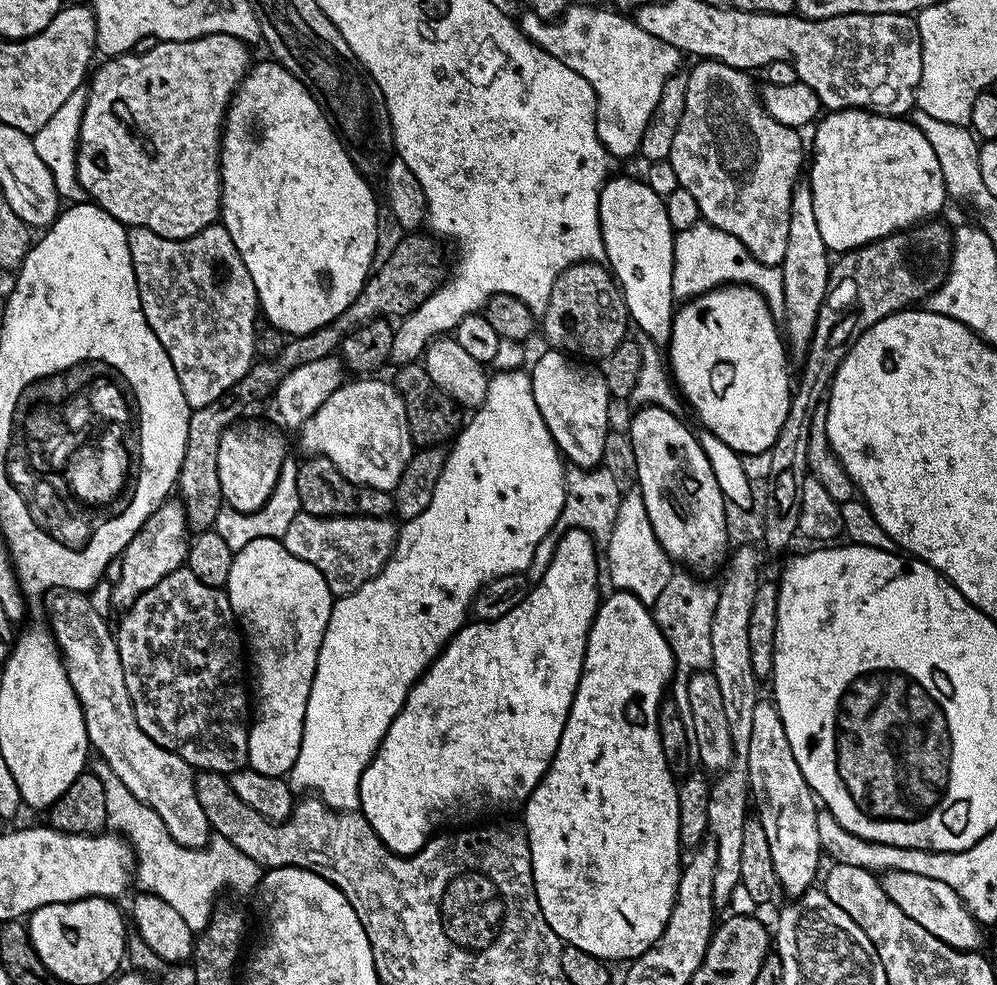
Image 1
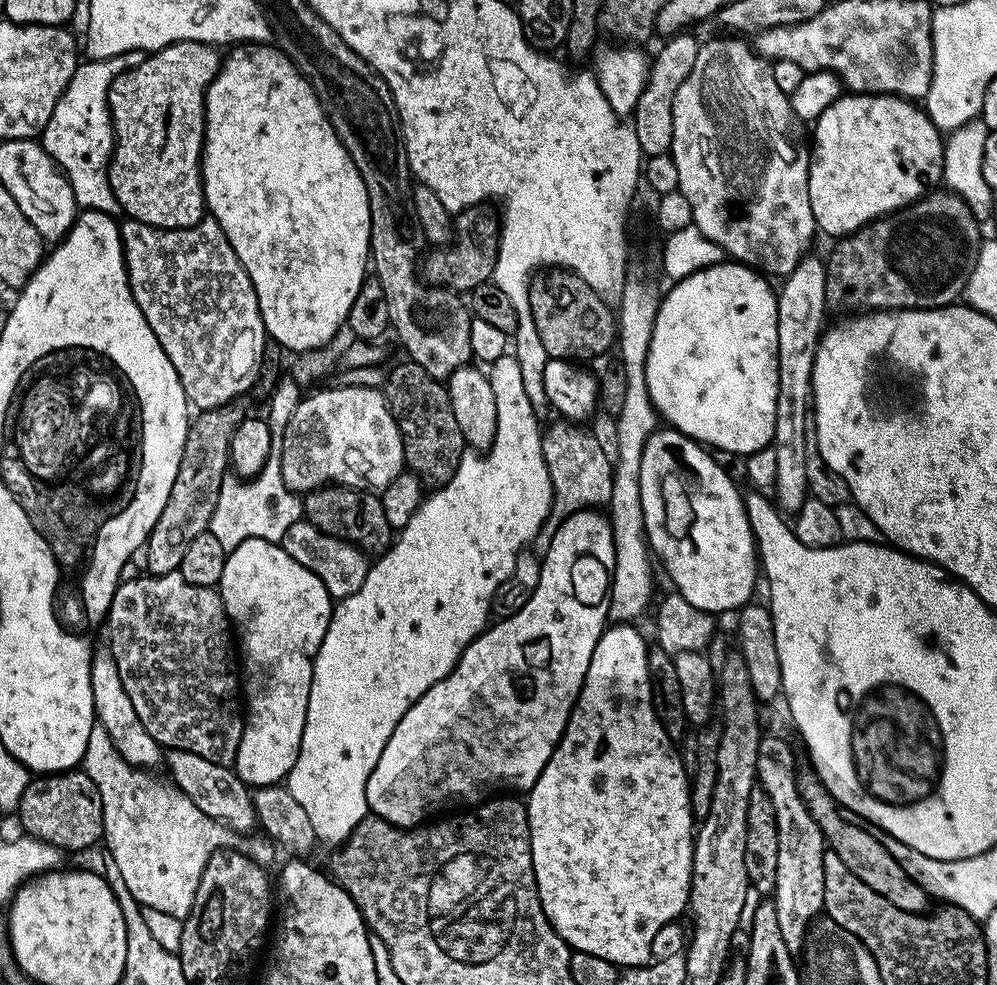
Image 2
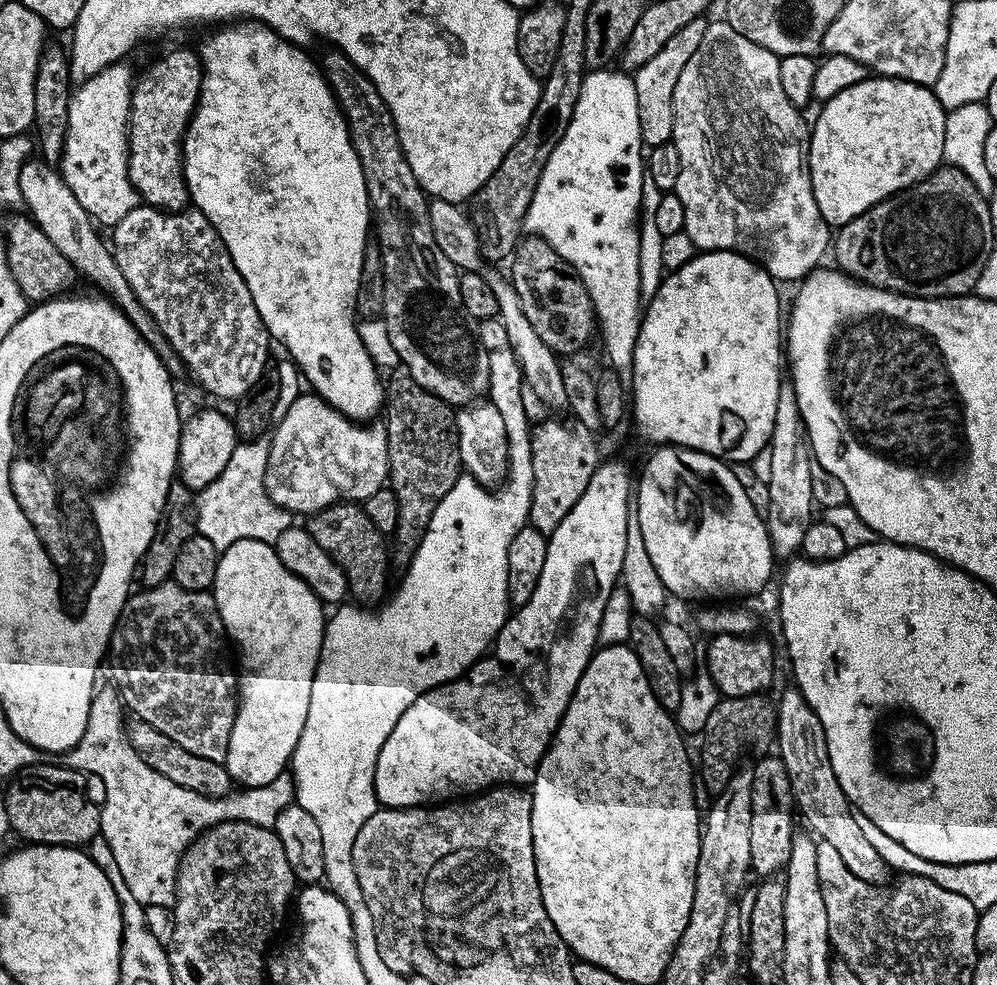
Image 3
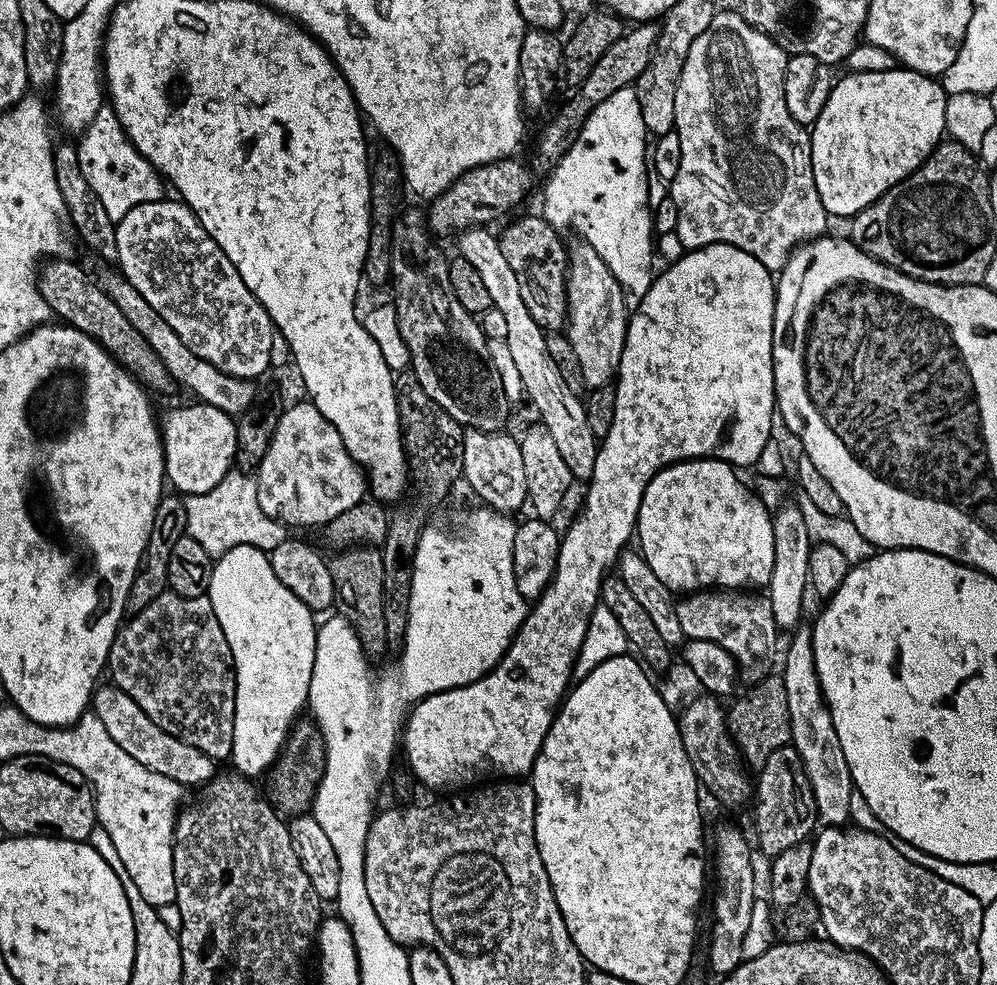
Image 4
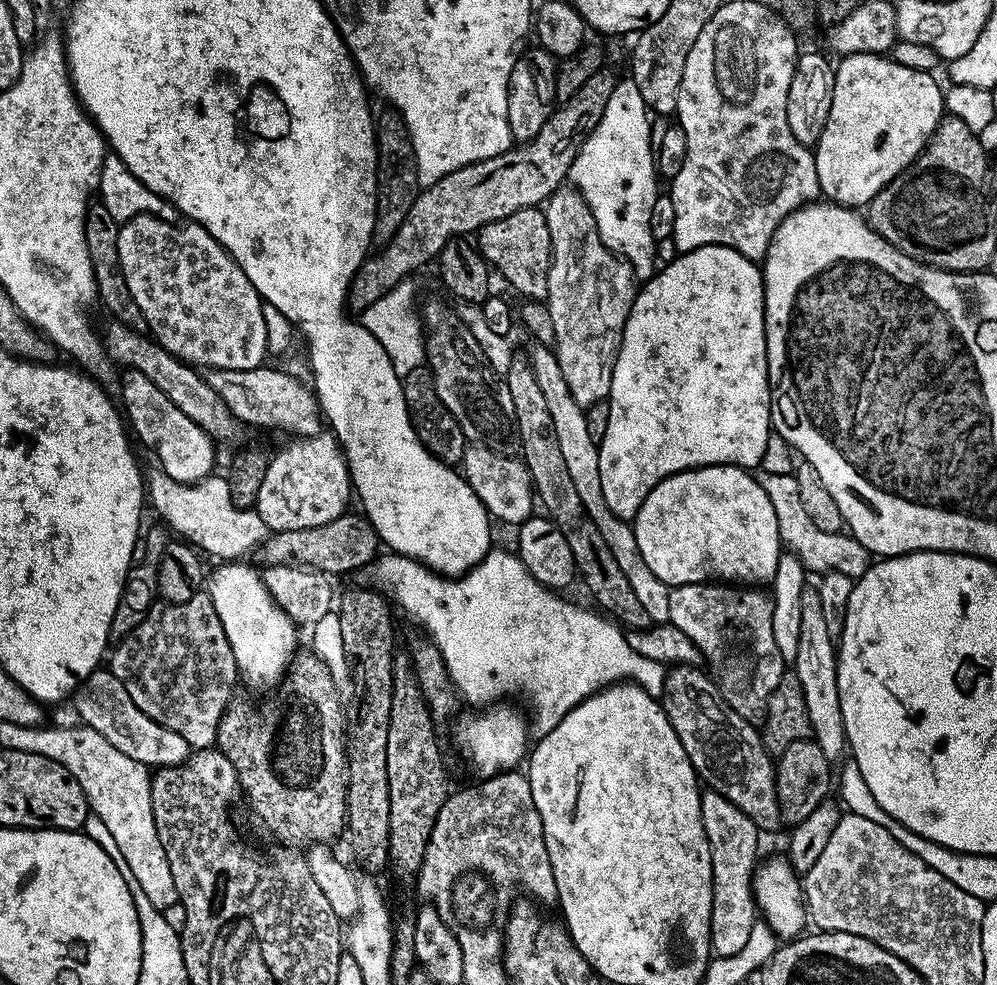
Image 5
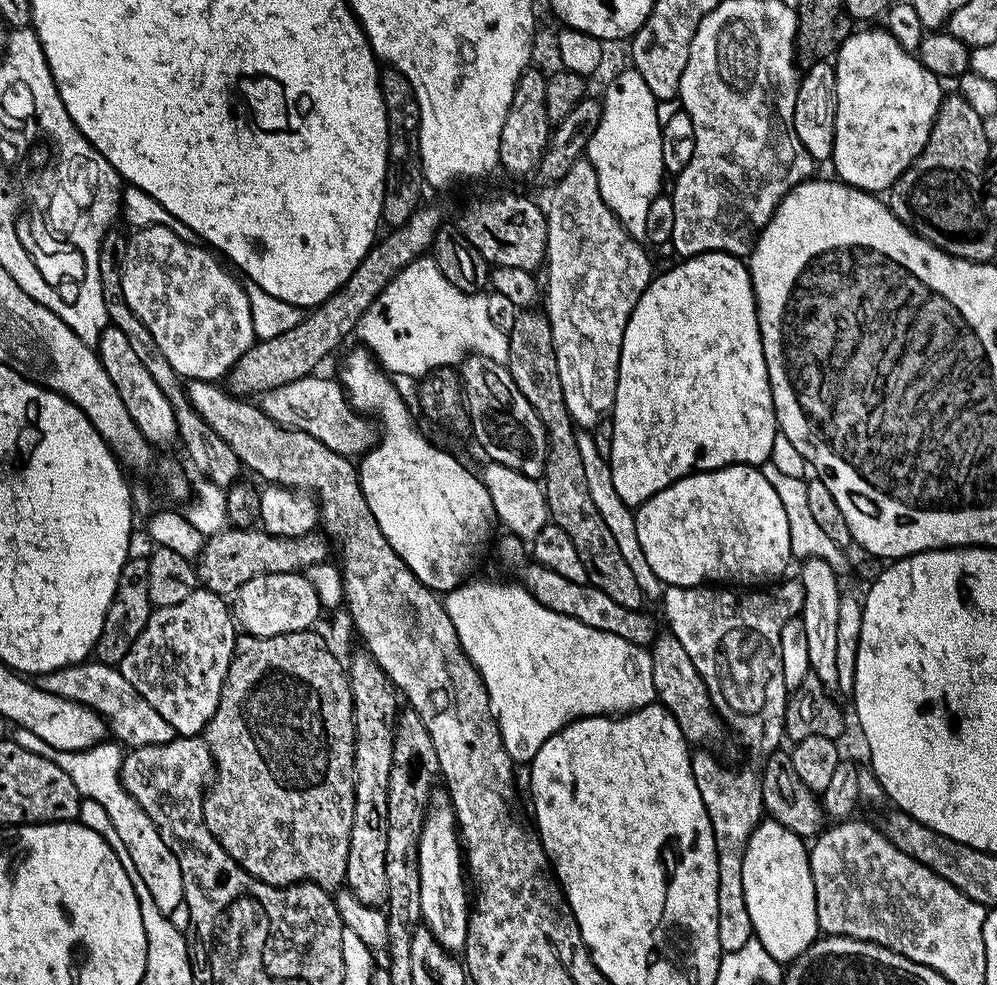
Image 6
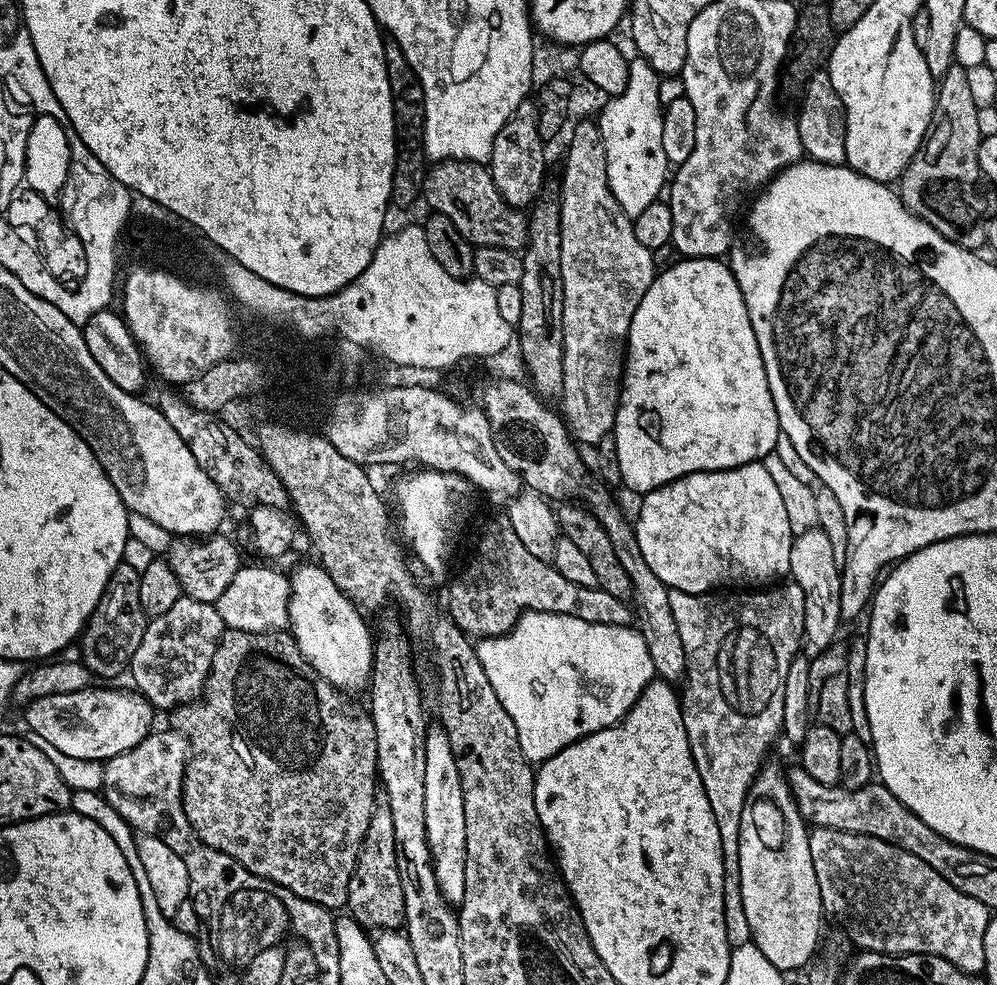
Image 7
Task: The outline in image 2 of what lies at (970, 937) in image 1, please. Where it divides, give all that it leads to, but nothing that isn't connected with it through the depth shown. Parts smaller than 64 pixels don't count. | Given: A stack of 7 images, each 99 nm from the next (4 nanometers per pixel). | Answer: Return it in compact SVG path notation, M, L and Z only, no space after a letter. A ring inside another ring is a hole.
M810 770L801 771L797 775L799 782L799 792L803 801L806 802L810 816L814 818L819 828L823 832L825 843L830 850L838 854L838 858L845 863L856 878L861 878L866 886L882 895L892 905L908 913L923 913L930 903L930 897L908 874L902 869L900 863L896 862L894 856L879 842L879 839L865 827L850 824L839 809L836 801L825 790L824 784L817 778L816 774Z

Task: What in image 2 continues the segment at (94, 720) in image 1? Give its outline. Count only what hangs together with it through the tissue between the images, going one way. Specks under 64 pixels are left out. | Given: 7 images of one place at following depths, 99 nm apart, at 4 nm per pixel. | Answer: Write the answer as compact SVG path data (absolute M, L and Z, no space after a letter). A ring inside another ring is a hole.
M97 651L92 657L91 692L94 694L96 718L99 727L105 728L114 742L114 746L131 764L145 770L155 769L155 764L162 760L162 749L150 734L146 734L146 726L138 718L134 706L130 703L129 695L122 686L118 675L116 660L111 651Z

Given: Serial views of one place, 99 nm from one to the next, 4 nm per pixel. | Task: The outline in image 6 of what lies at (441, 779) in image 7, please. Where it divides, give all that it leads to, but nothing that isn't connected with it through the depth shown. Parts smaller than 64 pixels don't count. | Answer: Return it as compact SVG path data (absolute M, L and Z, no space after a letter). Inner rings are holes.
M433 791L428 799L428 812L424 816L416 861L422 894L420 918L423 927L428 928L433 938L448 952L463 953L470 915L470 888L466 883L466 856L462 851L456 811L447 791Z

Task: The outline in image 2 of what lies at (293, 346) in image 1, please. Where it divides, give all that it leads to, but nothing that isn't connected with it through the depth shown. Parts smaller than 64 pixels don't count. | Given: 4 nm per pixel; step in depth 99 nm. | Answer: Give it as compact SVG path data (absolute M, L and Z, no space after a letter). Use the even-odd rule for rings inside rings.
M477 206L455 213L454 239L447 246L433 247L425 260L423 257L422 276L427 283L468 294L480 284L491 281L500 249L500 224L497 213L495 216L488 208L491 207ZM237 398L230 401L229 404L223 404L217 408L205 408L197 411L191 417L186 434L186 446L182 450L182 462L178 466L178 478L174 478L170 498L166 498L166 506L162 509L162 514L158 514L158 522L148 536L146 551L143 553L144 560L148 563L147 575L161 576L177 571L190 542L194 542L194 538L198 538L198 534L208 531L208 523L214 514L214 506L218 506L218 490L222 490L222 482L230 468L232 435L237 426L249 415L246 401L247 399Z

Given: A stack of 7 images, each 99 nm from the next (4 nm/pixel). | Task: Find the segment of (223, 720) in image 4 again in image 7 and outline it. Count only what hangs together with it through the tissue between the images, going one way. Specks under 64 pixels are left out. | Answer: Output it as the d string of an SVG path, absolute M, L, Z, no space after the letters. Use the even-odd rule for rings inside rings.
M181 595L178 602L174 602L174 606L170 606L170 610L166 610L166 614L158 614L157 616L151 617L146 626L146 630L142 634L142 642L138 642L138 650L134 650L134 658L130 665L130 677L134 683L135 691L139 692L140 695L148 699L148 703L152 705L153 709L160 710L160 708L165 708L165 710L171 710L173 708L178 708L182 704L187 704L193 699L203 689L204 683L208 680L208 671L210 666L214 662L214 650L218 650L218 642L223 638L225 634L224 623L222 618L218 614L215 604L207 604L206 602L198 602L194 598L190 598L186 595Z

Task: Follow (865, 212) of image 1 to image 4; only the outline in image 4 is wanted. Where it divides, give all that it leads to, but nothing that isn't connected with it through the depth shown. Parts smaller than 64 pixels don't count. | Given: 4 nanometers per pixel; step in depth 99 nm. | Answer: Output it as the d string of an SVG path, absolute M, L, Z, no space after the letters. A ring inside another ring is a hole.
M903 66L881 72L848 72L841 80L839 77L830 90L830 98L826 98L826 106L822 106L822 114L818 114L818 118L810 125L814 186L818 186L818 198L822 198L822 206L828 212L829 217L845 216L845 218L851 218L855 216L866 206L873 204L883 192L895 188L898 182L906 179L921 162L928 159L928 155L936 148L937 144L941 143L946 132L944 119L946 118L947 100L948 96L939 79L923 76L921 72L912 72Z

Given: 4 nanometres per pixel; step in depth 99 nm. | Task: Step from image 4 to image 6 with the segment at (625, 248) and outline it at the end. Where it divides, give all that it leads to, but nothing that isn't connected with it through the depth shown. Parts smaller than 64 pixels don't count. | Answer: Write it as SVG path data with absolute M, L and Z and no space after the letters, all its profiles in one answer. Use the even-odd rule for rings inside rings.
M625 67L625 72L620 72L608 84L608 89L602 95L600 121L594 134L588 139L586 145L586 159L594 166L598 178L598 190L602 194L602 202L610 208L613 214L622 222L622 226L632 235L634 240L643 241L646 234L646 214L650 202L661 195L660 183L666 179L666 171L662 160L662 116L656 113L658 101L654 94L650 94L650 86L642 79L635 68Z

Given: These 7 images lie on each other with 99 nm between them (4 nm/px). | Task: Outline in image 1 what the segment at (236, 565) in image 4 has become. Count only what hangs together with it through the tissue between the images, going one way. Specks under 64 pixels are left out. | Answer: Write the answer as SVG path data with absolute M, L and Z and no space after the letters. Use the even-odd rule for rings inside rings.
M258 538L233 555L226 591L243 635L247 637L251 663L252 660L256 663L254 719L248 729L247 767L253 768L258 774L284 778L291 773L302 746L306 702L310 698L310 686L318 666L318 650L330 622L334 597L326 586L326 578L322 578L322 574L318 574L310 562L294 558L284 543L270 538Z

